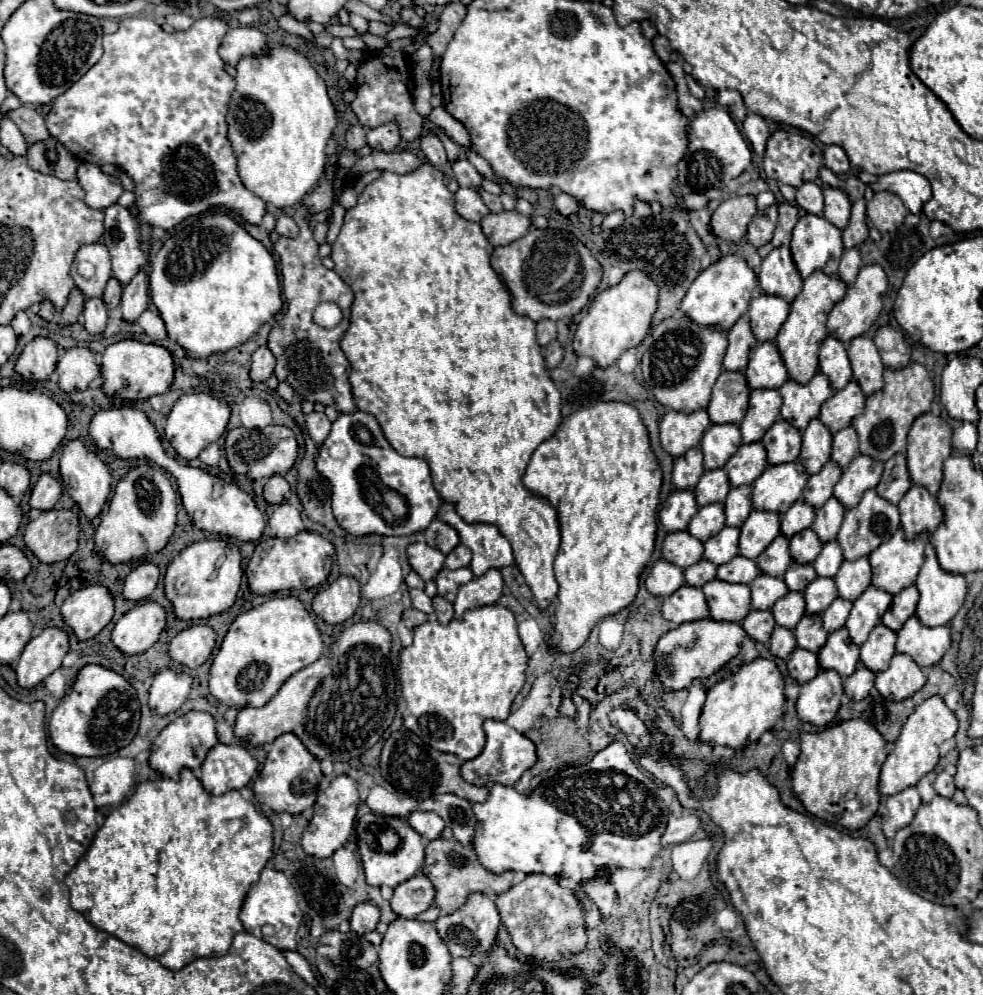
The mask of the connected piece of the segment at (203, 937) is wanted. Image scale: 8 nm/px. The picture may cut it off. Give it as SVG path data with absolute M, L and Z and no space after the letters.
M182 769L178 781L174 781L170 777L158 777L158 779L148 779L148 781L138 783L138 787L130 795L130 799L126 799L124 803L120 803L118 807L114 807L108 813L104 825L96 831L90 847L80 857L76 867L66 875L64 883L72 891L70 893L72 909L82 913L94 927L118 937L120 941L124 941L130 947L136 947L138 951L142 951L144 955L160 961L168 969L180 969L188 961L192 961L196 957L224 955L230 949L232 937L236 933L244 931L244 927L242 927L242 923L238 919L238 913L240 913L246 889L252 883L258 881L258 877L260 877L260 873L266 867L270 857L272 857L272 823L268 821L268 817L264 817L260 811L256 811L256 807L250 801L242 799L240 791L228 791L228 793L224 793L220 797L214 797L212 793L208 793L202 787L202 783L196 779L192 769Z

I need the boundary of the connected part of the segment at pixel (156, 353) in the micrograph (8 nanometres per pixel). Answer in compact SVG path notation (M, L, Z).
M124 339L112 343L102 353L102 375L104 385L102 391L106 395L116 395L122 399L138 401L148 399L158 393L166 393L174 381L174 357L172 353L156 343L142 343L136 339Z

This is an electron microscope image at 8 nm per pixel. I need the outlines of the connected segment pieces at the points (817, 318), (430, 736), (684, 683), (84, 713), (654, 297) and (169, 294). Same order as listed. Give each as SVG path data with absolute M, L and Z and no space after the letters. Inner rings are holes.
M814 271L810 277L804 279L802 291L792 301L792 311L788 319L784 321L782 329L778 331L776 345L780 349L780 355L784 357L784 365L788 369L788 375L794 381L808 383L816 371L818 371L818 351L822 341L828 337L826 329L826 317L832 311L832 307L844 297L846 283L838 275L826 275L824 271Z
M498 603L470 609L468 613L464 613L462 621L454 619L448 625L442 625L438 621L426 621L424 625L414 629L414 643L402 649L400 661L402 695L406 701L406 729L416 733L432 749L458 755L464 761L476 759L482 753L486 741L482 725L486 719L508 719L510 707L516 695L522 691L528 671L528 655L518 637L516 617L512 615L512 611Z
M698 619L690 623L682 623L680 627L668 631L656 645L654 659L656 671L664 681L668 691L686 689L692 679L696 677L710 677L720 667L724 667L738 651L744 639L744 629L740 623L730 621L716 621L716 619Z
M84 665L48 721L52 743L76 757L106 757L128 745L140 723L140 703L130 681L108 667Z
M640 269L628 271L618 285L612 285L604 291L600 291L586 317L578 323L576 335L574 335L574 351L576 355L590 355L594 357L596 365L614 365L618 357L628 349L636 347L644 341L652 315L656 313L658 305L658 285Z
M216 211L188 217L178 225L174 237L178 241L166 241L150 261L150 297L166 323L168 337L182 345L188 355L206 359L212 353L234 349L282 309L278 271L272 253L228 213Z

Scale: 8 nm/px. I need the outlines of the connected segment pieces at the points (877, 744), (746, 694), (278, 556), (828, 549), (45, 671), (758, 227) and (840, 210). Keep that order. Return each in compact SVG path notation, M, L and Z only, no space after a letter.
M864 719L844 721L822 733L802 733L800 757L792 769L792 789L810 815L846 829L860 829L880 807L878 773L886 755L884 737Z
M758 657L740 665L736 673L718 681L706 697L700 715L700 741L712 745L726 745L742 749L750 741L758 741L760 735L776 727L776 721L784 715L784 677L772 659Z
M300 531L298 535L288 539L268 537L256 545L254 555L246 569L246 577L250 589L258 595L284 589L312 589L326 581L326 577L330 575L332 559L334 559L334 545L320 533Z
M828 541L824 543L820 555L814 559L814 569L820 577L834 577L838 567L842 565L844 561L844 553L840 549L840 543L838 541Z
M46 627L38 637L30 639L14 667L20 687L32 689L40 685L62 665L68 647L68 633L58 627Z
M770 205L766 209L760 209L752 223L748 225L748 241L756 247L762 247L764 243L768 243L772 239L772 233L774 233L774 227L776 227L776 219L778 219L778 211L776 211L776 205Z
M824 187L822 189L824 199L826 199L826 207L824 207L824 217L828 221L832 221L838 229L844 229L844 225L848 225L848 217L850 217L850 199L844 193L844 189L840 187Z

